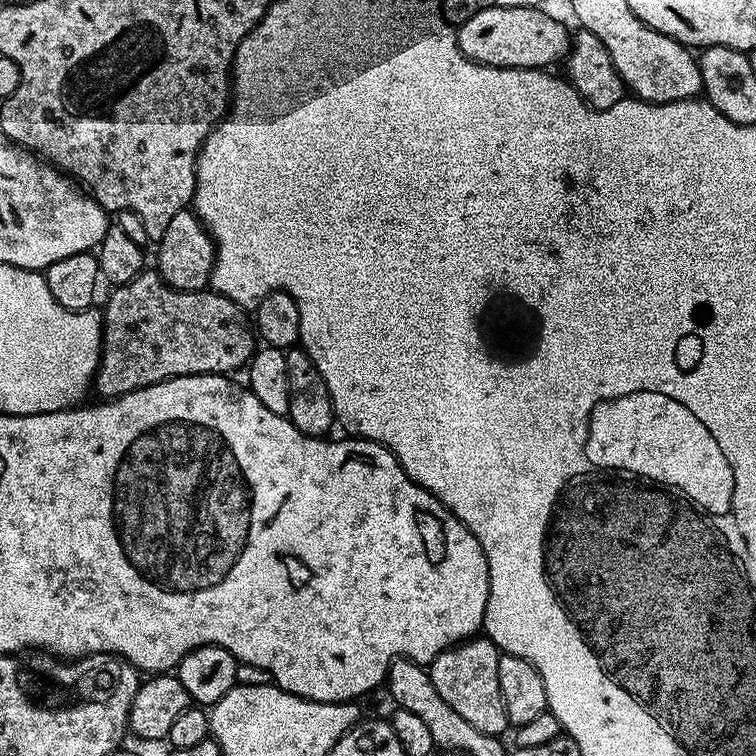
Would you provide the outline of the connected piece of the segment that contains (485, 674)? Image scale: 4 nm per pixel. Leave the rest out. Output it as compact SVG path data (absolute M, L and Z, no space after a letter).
M473 638L438 654L438 658L434 658L428 668L434 690L438 690L438 694L442 694L448 705L462 714L470 726L487 736L503 737L504 731L510 728L506 706L502 702L502 690L498 686L498 662L501 655L493 640Z

